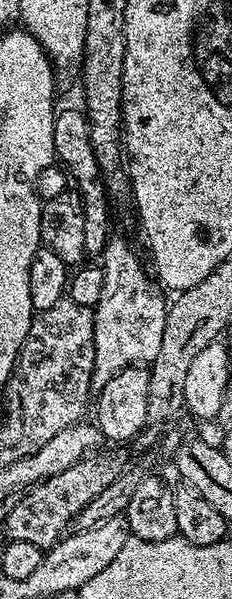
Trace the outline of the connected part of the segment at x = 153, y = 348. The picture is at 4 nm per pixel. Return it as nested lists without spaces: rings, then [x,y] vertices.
[[[126,267],[119,276],[120,280],[115,280],[112,284],[110,281],[103,299],[93,309],[95,369],[91,382],[96,389],[102,389],[126,368],[150,366],[158,358],[168,305],[155,300],[155,292],[144,272],[142,267]]]

